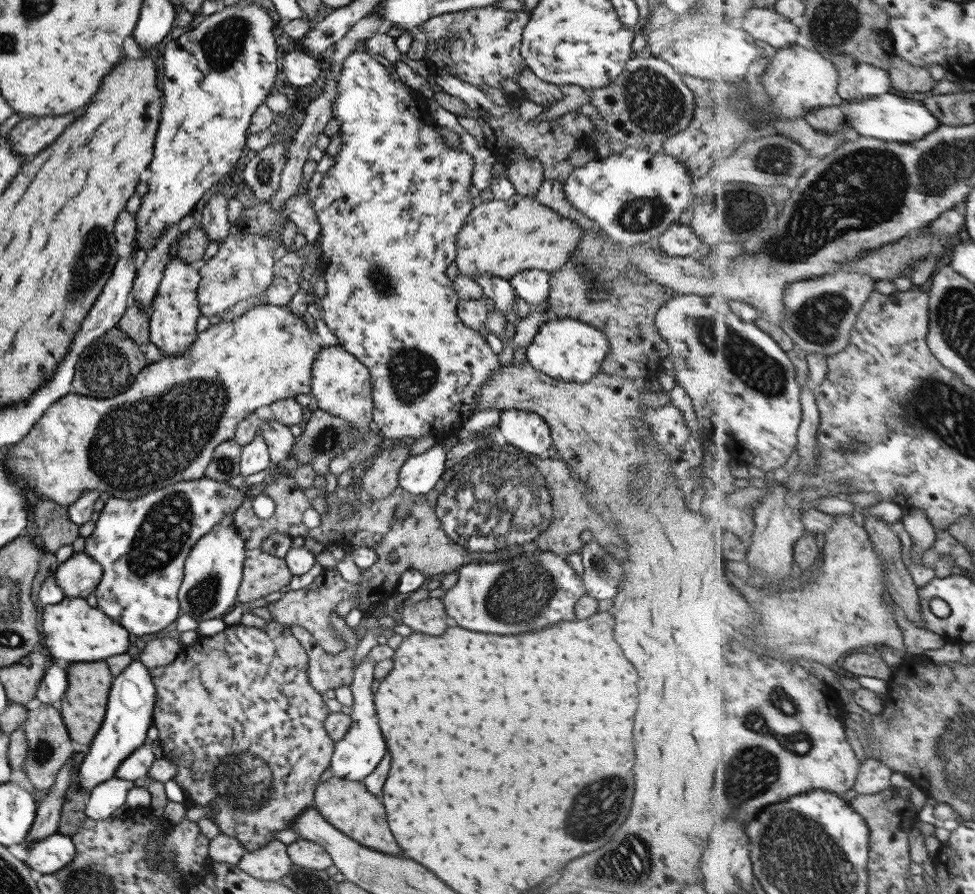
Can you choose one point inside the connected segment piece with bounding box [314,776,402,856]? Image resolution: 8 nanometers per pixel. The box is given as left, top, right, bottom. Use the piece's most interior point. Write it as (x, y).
(347, 805)

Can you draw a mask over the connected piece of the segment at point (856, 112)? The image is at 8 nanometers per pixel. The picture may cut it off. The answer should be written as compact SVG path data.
M889 92L870 100L850 100L843 106L848 114L848 120L853 122L859 135L880 140L916 142L924 140L944 125L924 101L905 98Z

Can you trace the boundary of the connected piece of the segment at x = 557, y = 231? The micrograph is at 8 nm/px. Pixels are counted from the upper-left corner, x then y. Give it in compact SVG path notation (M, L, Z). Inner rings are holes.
M535 198L522 200L493 200L472 208L466 224L457 237L457 256L455 259L459 274L474 278L475 276L500 277L509 280L514 274L526 270L554 272L568 263L570 255L578 250L584 231L576 222L560 216L554 210L543 206Z

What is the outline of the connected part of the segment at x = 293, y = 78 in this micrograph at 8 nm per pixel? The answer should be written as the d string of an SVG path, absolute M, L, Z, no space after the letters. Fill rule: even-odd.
M299 46L294 51L286 53L282 64L282 73L286 75L290 89L321 82L320 78L324 72L323 62Z

